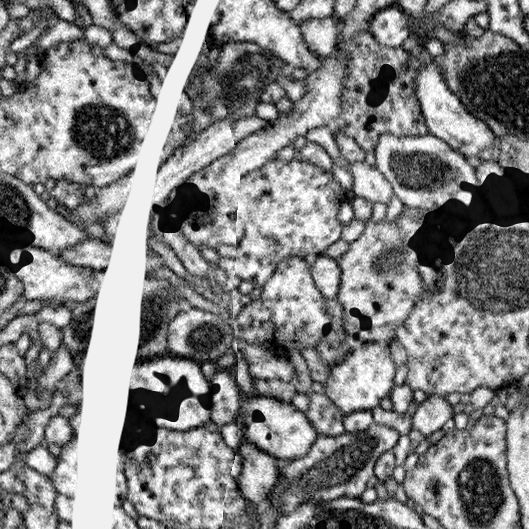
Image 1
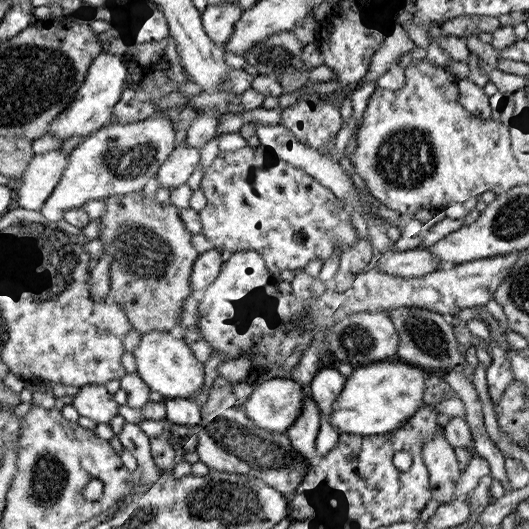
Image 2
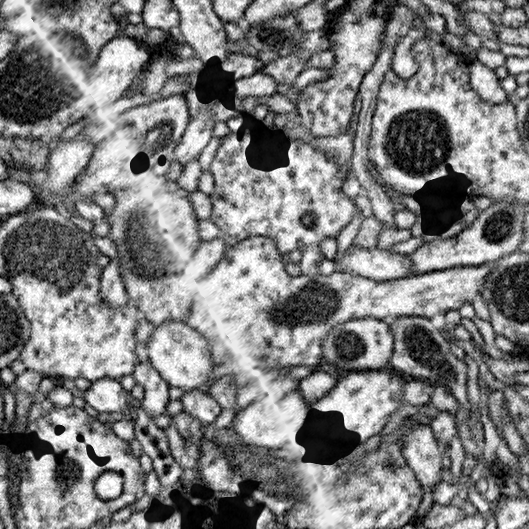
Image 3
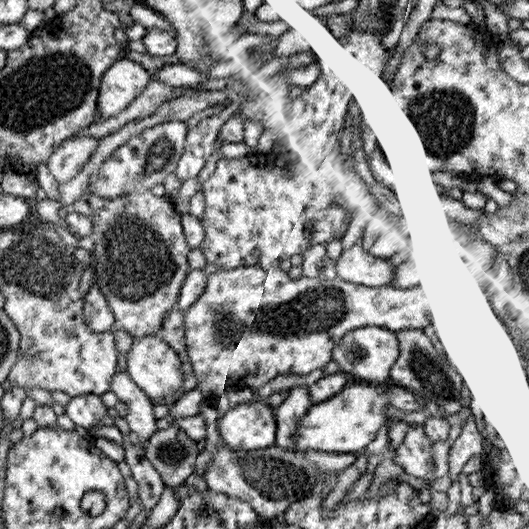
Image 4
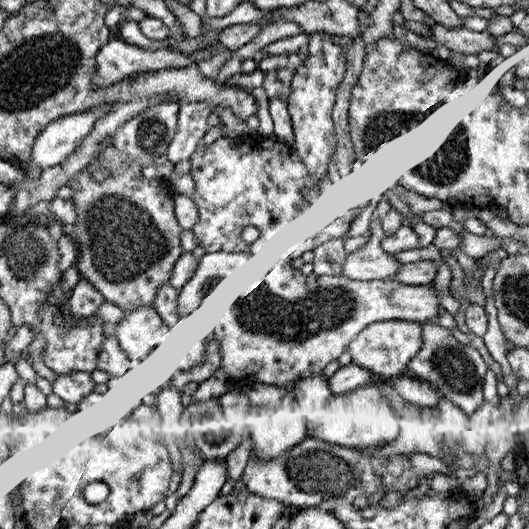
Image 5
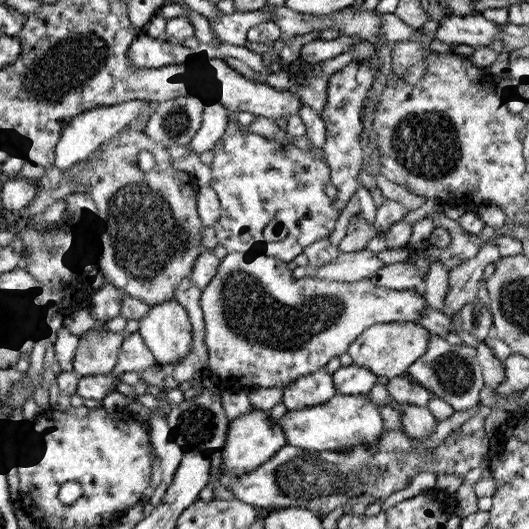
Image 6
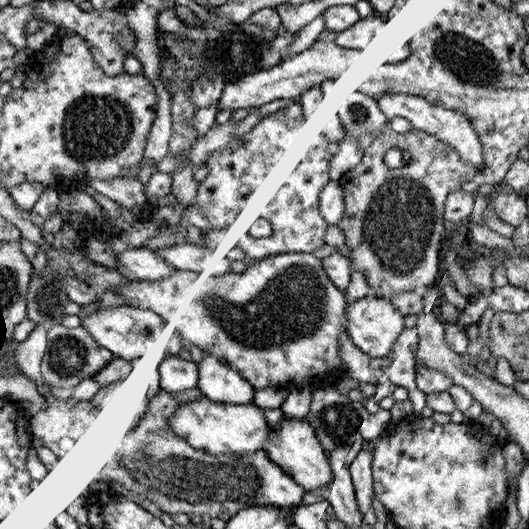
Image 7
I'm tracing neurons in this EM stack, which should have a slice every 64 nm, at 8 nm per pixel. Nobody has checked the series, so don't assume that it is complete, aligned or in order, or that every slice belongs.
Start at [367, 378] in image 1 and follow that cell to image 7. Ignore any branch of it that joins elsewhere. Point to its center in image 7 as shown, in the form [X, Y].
[373, 325]

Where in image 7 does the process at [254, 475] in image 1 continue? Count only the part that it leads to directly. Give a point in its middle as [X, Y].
[219, 384]

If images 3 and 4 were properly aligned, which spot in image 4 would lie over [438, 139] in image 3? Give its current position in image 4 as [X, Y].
[459, 120]

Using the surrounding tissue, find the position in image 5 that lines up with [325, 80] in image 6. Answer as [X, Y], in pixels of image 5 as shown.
[296, 75]

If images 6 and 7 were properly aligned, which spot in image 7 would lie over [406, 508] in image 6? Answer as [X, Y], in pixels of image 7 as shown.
[143, 512]

